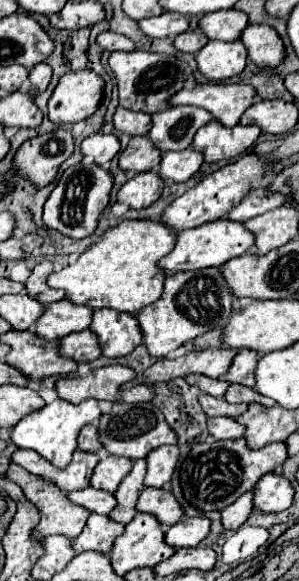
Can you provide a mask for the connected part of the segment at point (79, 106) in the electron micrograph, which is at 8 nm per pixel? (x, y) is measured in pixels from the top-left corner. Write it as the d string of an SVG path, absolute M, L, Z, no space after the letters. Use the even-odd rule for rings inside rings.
M68 71L60 77L50 101L48 117L56 125L72 125L96 113L104 91L104 79L90 71Z

